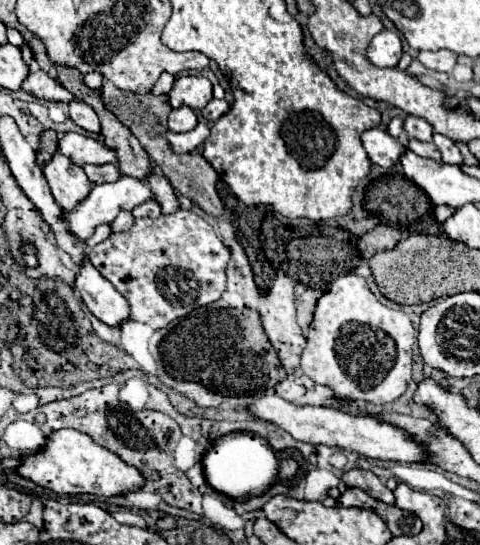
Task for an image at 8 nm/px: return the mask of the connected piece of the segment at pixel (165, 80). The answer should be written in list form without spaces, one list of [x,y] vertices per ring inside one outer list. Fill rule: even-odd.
[[[163,72],[151,92],[153,92],[153,94],[169,94],[171,88],[173,88],[173,82],[175,82],[175,76],[169,74],[169,72]]]

